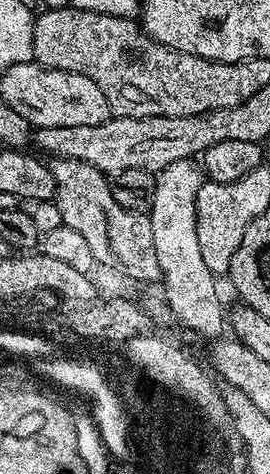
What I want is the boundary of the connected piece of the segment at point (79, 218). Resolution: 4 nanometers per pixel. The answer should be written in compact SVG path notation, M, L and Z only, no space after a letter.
M52 158L49 163L55 178L54 203L63 218L62 226L85 237L96 264L116 267L123 275L139 283L156 283L161 279L157 249L153 247L153 225L147 215L117 205L111 192L110 178L93 165L76 159Z

